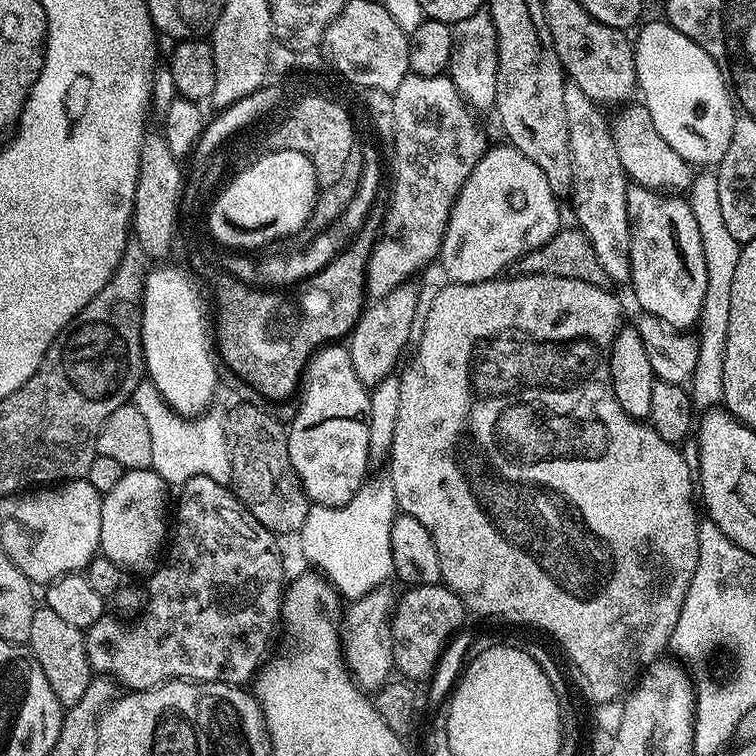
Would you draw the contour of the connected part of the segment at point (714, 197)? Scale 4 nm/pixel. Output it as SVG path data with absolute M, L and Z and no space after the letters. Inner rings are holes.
M700 170L693 175L686 192L688 205L694 210L698 221L698 234L702 234L702 254L704 255L704 277L706 294L704 305L698 317L698 362L690 381L690 399L697 409L707 410L724 398L724 350L726 330L730 322L730 285L734 282L734 269L738 266L741 241L730 234L722 218L722 205L718 199L718 178L715 171Z

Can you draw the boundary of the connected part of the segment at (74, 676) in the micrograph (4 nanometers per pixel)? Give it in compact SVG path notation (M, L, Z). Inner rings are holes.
M46 606L37 607L34 619L30 622L27 647L38 662L38 666L42 666L42 674L46 674L46 682L50 682L50 690L54 690L54 698L58 698L60 707L64 710L82 702L82 694L86 694L94 678L94 670L86 654L85 635L85 629L70 626L70 622L66 622L61 615L54 614L54 610Z

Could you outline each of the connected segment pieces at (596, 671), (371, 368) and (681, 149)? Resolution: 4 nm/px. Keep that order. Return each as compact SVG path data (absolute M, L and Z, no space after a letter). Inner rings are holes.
M530 273L528 275L511 274L503 278L494 280L482 280L473 284L458 284L455 282L445 283L445 288L432 300L432 305L428 308L428 313L423 313L424 329L420 332L420 341L416 344L416 353L412 356L412 361L408 365L403 365L404 372L399 373L400 378L400 397L398 398L398 416L394 422L394 442L390 449L390 459L387 461L387 479L394 490L397 509L401 513L418 518L426 530L430 530L430 538L434 542L434 550L438 550L438 562L440 563L440 579L443 583L460 597L465 609L477 617L483 612L502 612L504 615L511 615L513 625L525 626L535 621L538 626L552 629L564 644L568 645L568 651L576 657L576 663L580 663L580 668L587 673L589 683L588 688L595 697L611 697L617 699L623 697L625 693L633 687L634 681L641 675L642 666L647 666L661 655L664 643L668 640L668 635L677 631L680 622L680 611L684 605L684 599L688 593L690 582L694 578L694 570L698 566L698 534L700 526L698 515L698 504L694 499L694 468L688 465L686 457L680 453L681 449L675 444L666 442L662 434L651 423L643 419L636 419L622 408L618 398L612 389L612 375L608 373L608 357L605 349L599 348L592 341L592 332L613 331L612 324L619 325L620 304L607 291L607 287L600 287L591 284L590 281L576 280L568 277L554 277L546 273Z
M412 282L400 284L396 288L391 288L384 296L373 299L361 311L360 319L352 327L346 347L350 354L350 362L354 366L354 374L360 379L361 384L375 386L387 376L393 375L395 368L392 367L396 363L401 363L400 350L412 332L412 323L415 320L417 323L418 320L414 285Z
M663 18L652 20L649 24L641 23L639 25L640 33L637 34L636 40L634 36L634 51L632 60L636 64L636 83L638 85L638 92L644 95L642 100L643 107L647 108L650 118L654 118L654 130L658 130L658 134L662 134L662 138L670 146L670 150L674 150L683 158L690 166L712 166L719 161L720 157L726 154L726 150L730 146L730 138L732 137L732 120L730 119L730 112L728 116L728 100L730 104L730 92L726 87L724 76L720 73L720 68L710 58L710 54L706 54L706 50L702 50L702 46L698 46L690 38L686 38L686 34L682 34L674 25L669 24Z

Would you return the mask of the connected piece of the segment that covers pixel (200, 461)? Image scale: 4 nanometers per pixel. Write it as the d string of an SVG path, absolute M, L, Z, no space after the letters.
M148 378L141 379L132 393L131 403L135 404L142 418L146 418L146 427L150 430L151 469L169 486L183 486L195 476L219 477L223 468L225 471L228 442L221 421L219 424L216 420L189 418L176 412Z

